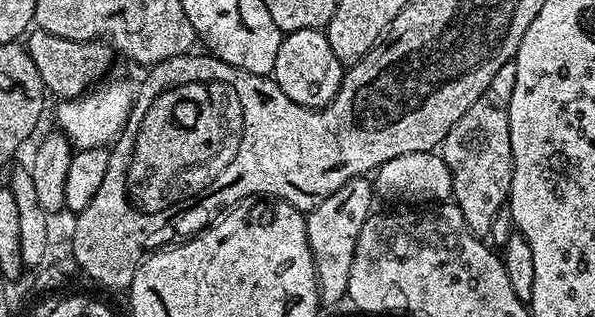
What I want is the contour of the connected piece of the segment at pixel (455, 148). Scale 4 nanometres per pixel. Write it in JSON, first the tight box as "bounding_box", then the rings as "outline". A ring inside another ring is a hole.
{"bounding_box":[440,98,512,234],"outline":[[[490,98],[477,100],[448,130],[440,146],[440,155],[452,174],[452,200],[458,205],[464,222],[475,234],[489,233],[496,210],[508,203],[512,186],[512,142],[510,114],[501,103]]]}

